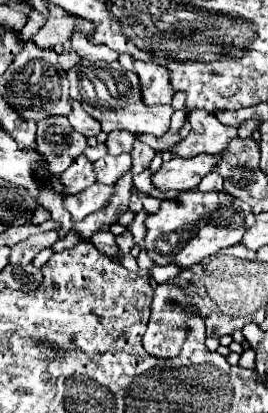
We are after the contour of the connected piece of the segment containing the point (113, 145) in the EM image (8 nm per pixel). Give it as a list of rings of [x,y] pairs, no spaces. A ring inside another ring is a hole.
[[[111,131],[109,137],[107,137],[109,153],[119,155],[119,153],[131,151],[133,141],[135,141],[135,133],[131,133],[131,131]]]

